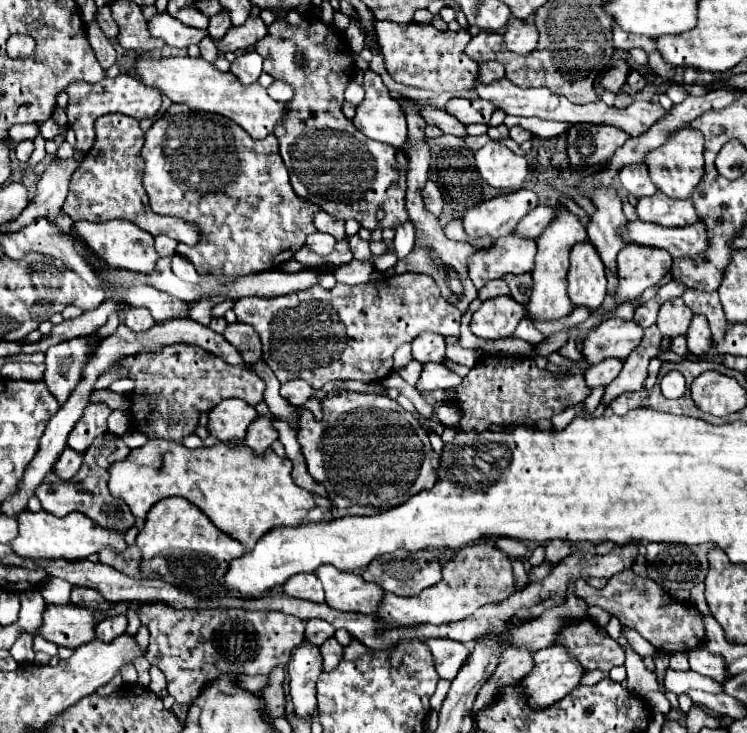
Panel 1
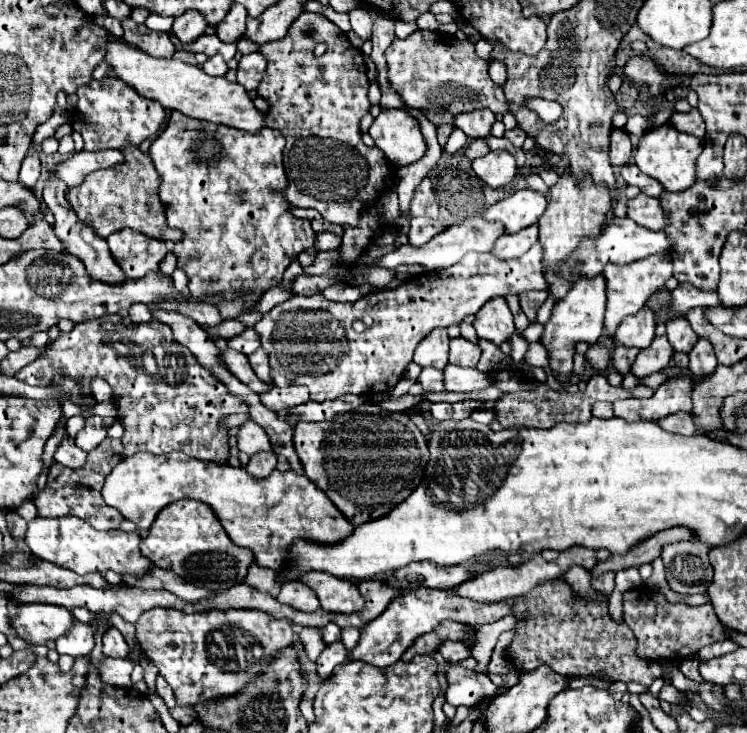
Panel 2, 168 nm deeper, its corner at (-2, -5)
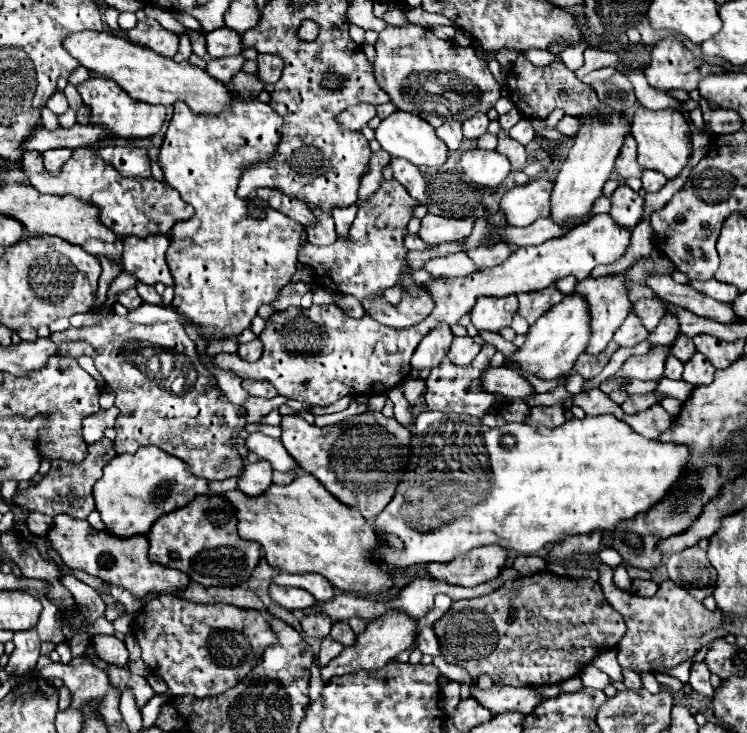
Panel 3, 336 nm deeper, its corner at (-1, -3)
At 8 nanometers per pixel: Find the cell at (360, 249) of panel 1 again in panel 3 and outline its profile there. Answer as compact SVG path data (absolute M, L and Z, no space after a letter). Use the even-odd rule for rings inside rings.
M351 204L349 208L341 208L341 210L337 210L337 212L331 212L339 236L347 236L347 234L349 234L349 228L351 228L355 216L357 216L357 208L359 208L357 204Z

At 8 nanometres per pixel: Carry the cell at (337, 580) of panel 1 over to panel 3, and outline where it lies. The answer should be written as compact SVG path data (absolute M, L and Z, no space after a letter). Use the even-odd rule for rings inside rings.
M277 574L273 578L275 584L279 586L295 586L295 588L303 588L309 594L315 596L315 600L319 602L329 602L335 596L335 588L329 584L329 580L321 574Z

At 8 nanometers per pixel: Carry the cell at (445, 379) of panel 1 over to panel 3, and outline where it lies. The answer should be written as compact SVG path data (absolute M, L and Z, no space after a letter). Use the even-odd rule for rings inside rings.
M487 366L483 372L481 372L481 388L485 392L491 392L499 398L507 398L507 400L525 400L527 396L535 394L535 390L531 388L531 384L519 376L517 372L505 368L505 366Z

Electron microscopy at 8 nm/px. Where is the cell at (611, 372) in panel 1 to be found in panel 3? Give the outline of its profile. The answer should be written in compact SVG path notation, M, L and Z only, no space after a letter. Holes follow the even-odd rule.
M631 312L629 318L625 320L625 324L621 324L621 328L615 332L613 340L619 342L619 346L623 346L623 348L631 348L637 342L643 342L647 336L649 334L645 332L645 328L641 328L637 316L633 316L633 312Z

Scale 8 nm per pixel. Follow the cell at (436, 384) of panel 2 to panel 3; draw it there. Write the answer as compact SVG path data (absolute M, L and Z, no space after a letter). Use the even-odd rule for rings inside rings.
M483 344L479 356L475 358L475 364L463 368L463 366L455 366L449 362L449 358L445 358L437 368L431 370L427 382L427 390L425 390L425 402L429 406L429 410L439 410L439 412L467 412L473 414L477 418L481 418L487 408L491 404L495 404L495 396L481 390L479 386L479 374L481 370L487 366L487 358L493 358L497 350L491 344Z

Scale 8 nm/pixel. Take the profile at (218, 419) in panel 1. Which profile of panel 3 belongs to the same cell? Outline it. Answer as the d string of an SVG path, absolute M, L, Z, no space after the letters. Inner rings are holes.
M253 432L253 434L249 434L245 444L259 458L269 460L273 464L273 470L281 470L281 472L295 470L295 462L293 462L293 458L289 460L289 452L285 452L285 446L281 444L281 440L275 440L261 432Z

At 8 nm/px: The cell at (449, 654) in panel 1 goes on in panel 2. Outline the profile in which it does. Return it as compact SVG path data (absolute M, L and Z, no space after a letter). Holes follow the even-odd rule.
M450 664L448 670L448 692L446 700L454 706L480 706L498 696L498 688L484 674L476 674L474 670L464 670L456 664Z

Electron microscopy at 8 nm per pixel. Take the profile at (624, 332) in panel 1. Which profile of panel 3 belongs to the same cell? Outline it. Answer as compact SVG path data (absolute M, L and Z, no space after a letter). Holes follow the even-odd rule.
M639 300L637 304L633 304L633 312L637 314L637 318L641 320L641 324L645 326L647 332L653 332L661 320L661 316L665 312L661 312L661 302L657 300Z

